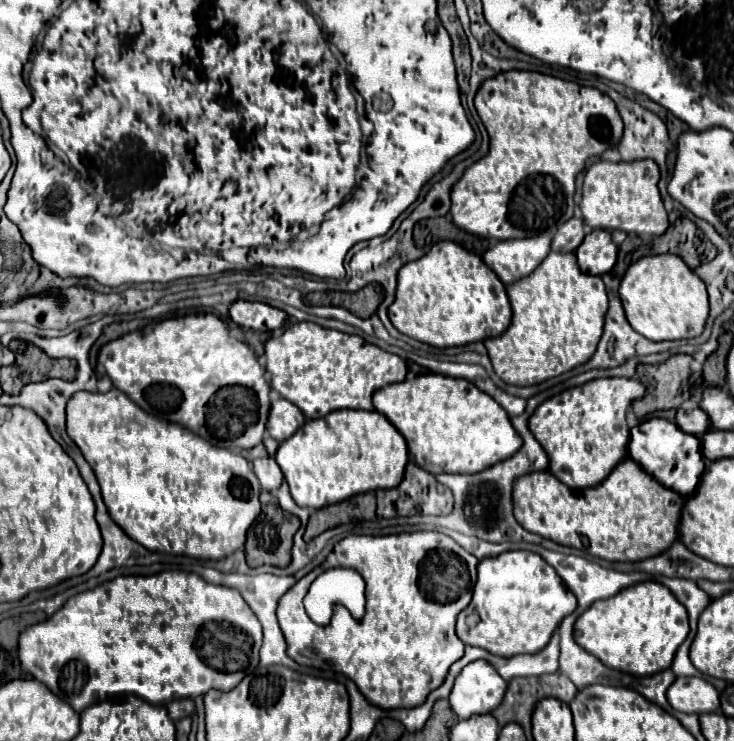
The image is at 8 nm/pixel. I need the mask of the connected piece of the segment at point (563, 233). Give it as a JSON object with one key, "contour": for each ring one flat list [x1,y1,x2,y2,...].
{"contour":[[578,218,568,220,566,224,562,224,558,228,558,232,554,234,552,240,552,250,554,252,576,252,576,248,580,246,580,242,584,240,584,230,582,230,584,222]]}

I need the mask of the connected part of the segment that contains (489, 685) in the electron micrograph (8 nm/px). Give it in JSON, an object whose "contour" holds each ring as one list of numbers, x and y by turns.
{"contour":[[486,660,468,664,454,682,449,695,452,712,458,721,468,720,474,714,488,714,504,700,508,682]]}

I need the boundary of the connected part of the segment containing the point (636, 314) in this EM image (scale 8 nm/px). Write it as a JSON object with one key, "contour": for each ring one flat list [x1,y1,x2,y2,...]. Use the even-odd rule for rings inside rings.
{"contour":[[674,254,644,256,634,262,622,278,620,298,630,326,652,342,700,336,708,318,708,294,704,282]]}

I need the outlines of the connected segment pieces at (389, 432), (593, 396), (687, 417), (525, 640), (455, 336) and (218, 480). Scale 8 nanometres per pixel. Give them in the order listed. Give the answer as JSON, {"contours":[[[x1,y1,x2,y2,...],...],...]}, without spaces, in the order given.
{"contours":[[[336,410,324,418,308,420,276,450,290,494,298,506,324,508,356,494,396,488,404,476,408,450,404,436,380,412]],[[600,378,586,382,584,386,576,386,570,390,564,390,562,394,546,400,536,408,536,412,530,416,528,426,534,434,534,438,542,444,550,458,550,470,558,480,568,484,570,488,590,488,596,486,608,472,612,472,612,466,620,464,626,454,626,446,630,440,630,428,626,424,626,410,632,404,632,400,638,400,644,396,646,388,632,378]],[[680,408,678,414,676,414,676,420,678,420,678,426,688,432,688,434,704,434,712,428,710,420,708,420,708,414,702,410,702,408,694,408,694,410,684,410]],[[516,550,478,562,478,580,468,608,458,614,456,634,468,646,484,648,496,656,540,652,562,622,576,608,576,596,538,554]],[[438,242,430,248,426,256,416,262,410,262,398,272,398,290,396,300,390,306,390,320,402,334,430,344,434,348,464,346,472,342,484,342,486,338,500,336,512,320,512,306,506,294,506,286,500,278,484,264,484,260,454,242]],[[116,388,106,394,76,392,68,402,66,418,68,436,96,472,110,516,136,542,154,552,202,560,222,560,244,548,246,532,260,514,260,482,246,458,200,440,200,436,188,432,188,428,180,424,146,414]]]}

